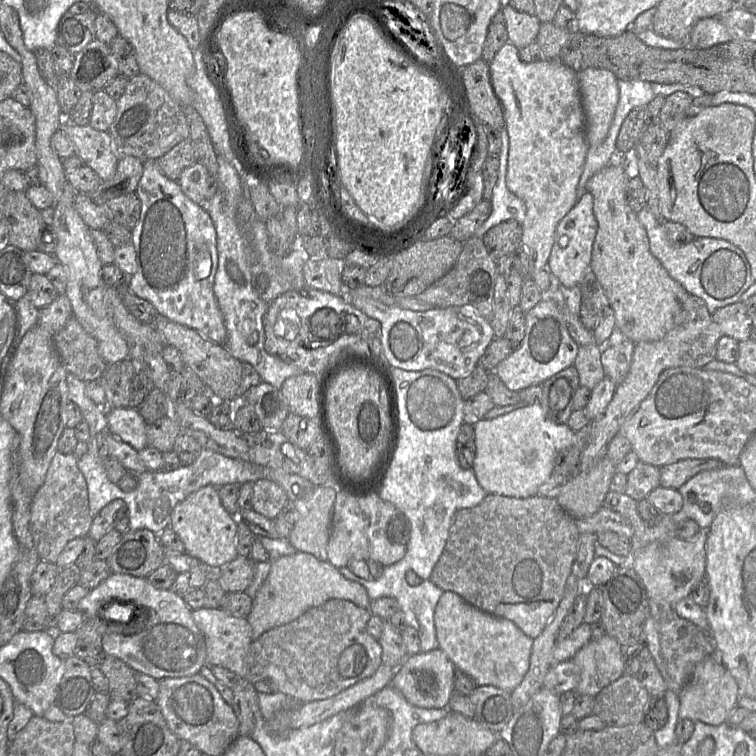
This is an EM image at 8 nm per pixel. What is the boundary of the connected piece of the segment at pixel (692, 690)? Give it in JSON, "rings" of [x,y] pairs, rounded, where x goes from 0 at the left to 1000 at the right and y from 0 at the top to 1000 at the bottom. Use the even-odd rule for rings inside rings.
{"rings":[[[947,860],[942,869],[934,869],[925,876],[898,917],[899,937],[898,952],[913,951],[917,955],[927,954],[933,958],[947,960],[960,955],[979,923],[979,911],[966,889],[951,873]]]}

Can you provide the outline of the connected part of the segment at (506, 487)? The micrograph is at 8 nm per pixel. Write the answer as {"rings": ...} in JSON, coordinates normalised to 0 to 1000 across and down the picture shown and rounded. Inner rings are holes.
{"rings":[[[706,533],[627,561],[630,601],[624,622],[644,652],[681,659],[709,655],[713,643],[731,623],[735,599],[718,570],[720,556],[714,533]]]}

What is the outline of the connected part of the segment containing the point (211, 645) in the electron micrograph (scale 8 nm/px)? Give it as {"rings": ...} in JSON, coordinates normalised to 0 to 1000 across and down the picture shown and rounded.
{"rings":[[[294,804],[254,807],[255,819],[267,835],[272,851],[272,878],[291,881],[324,898],[324,869],[333,851],[333,833],[325,817],[312,817]]]}

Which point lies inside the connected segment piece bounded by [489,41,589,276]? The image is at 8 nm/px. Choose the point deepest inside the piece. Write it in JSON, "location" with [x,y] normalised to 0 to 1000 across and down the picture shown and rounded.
{"location":[716,134]}

